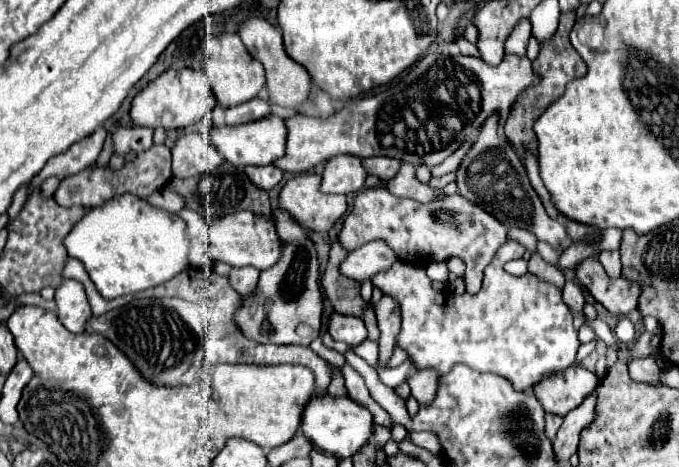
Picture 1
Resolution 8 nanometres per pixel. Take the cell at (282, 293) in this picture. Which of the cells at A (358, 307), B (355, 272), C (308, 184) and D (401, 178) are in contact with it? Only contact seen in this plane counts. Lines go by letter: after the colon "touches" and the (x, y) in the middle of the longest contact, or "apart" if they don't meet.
A: touches (320, 284)
B: apart
C: touches (292, 216)
D: apart

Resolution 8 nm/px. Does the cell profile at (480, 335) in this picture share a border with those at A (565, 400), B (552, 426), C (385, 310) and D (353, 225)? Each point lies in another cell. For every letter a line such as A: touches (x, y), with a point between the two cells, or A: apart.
A: touches (551, 373)
B: apart
C: touches (400, 322)
D: touches (485, 268)

